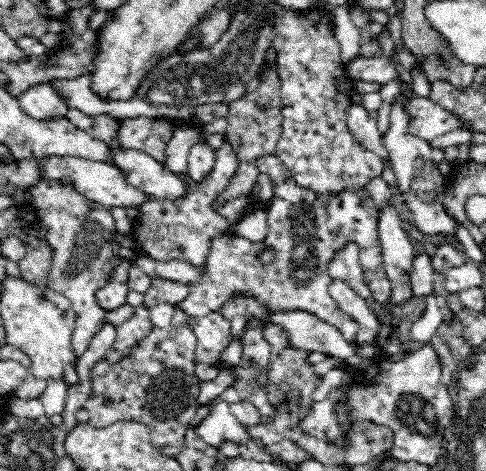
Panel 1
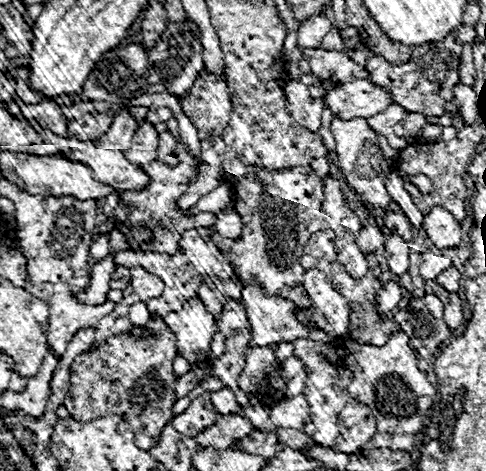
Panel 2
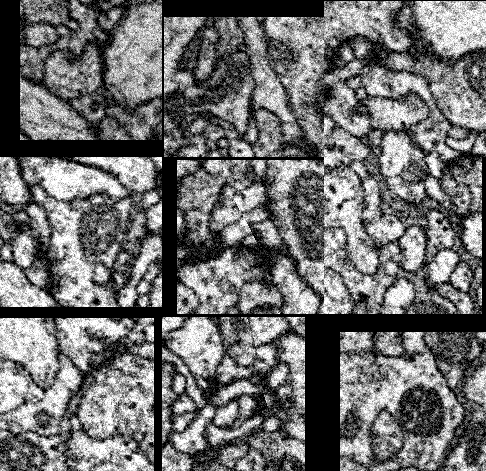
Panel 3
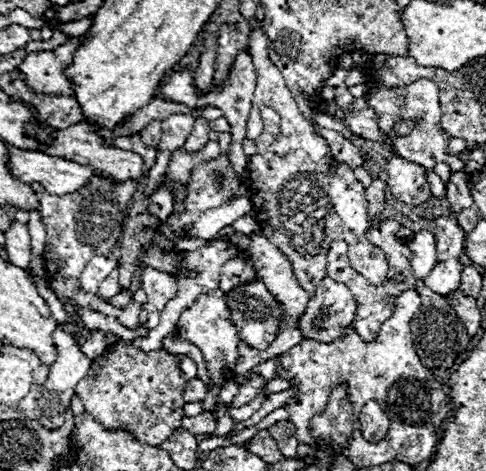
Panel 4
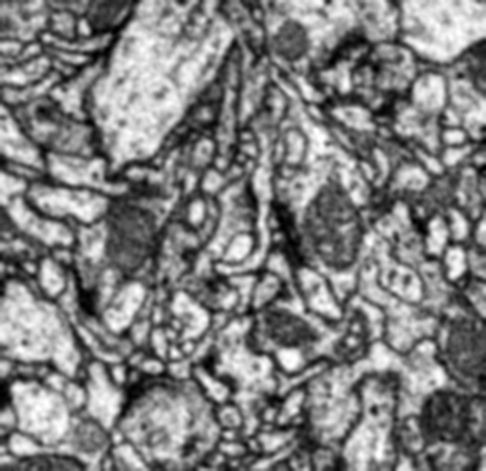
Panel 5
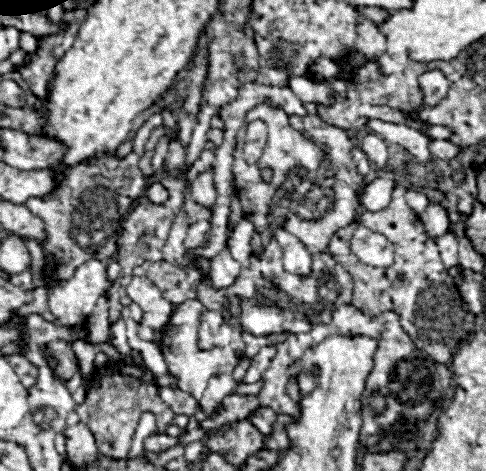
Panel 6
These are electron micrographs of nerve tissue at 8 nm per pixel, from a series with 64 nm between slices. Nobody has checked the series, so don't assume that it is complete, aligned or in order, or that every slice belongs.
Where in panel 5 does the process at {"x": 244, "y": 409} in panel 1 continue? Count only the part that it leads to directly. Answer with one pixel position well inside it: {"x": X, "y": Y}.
{"x": 291, "y": 406}

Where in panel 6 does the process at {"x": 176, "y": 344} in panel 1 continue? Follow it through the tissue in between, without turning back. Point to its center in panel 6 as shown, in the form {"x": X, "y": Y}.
{"x": 118, "y": 394}

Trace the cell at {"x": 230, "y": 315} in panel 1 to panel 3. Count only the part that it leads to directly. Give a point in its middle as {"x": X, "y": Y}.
{"x": 255, "y": 296}

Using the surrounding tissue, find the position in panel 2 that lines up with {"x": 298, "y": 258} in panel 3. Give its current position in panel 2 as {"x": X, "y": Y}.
{"x": 265, "y": 259}

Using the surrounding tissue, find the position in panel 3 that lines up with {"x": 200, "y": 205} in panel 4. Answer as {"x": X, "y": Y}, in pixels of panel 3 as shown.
{"x": 219, "y": 218}

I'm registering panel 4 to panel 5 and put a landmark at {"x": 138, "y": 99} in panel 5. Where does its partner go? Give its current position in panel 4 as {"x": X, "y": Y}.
{"x": 112, "y": 69}

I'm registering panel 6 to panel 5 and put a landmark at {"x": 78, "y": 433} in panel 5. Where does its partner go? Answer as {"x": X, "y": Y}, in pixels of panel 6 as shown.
{"x": 33, "y": 415}

